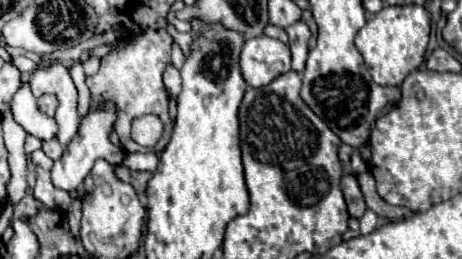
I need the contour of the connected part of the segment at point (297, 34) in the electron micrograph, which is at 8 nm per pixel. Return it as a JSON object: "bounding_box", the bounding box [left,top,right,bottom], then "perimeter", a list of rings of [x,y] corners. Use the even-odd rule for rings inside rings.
{"bounding_box":[285,21,311,67],"perimeter":[[[297,21],[295,25],[287,27],[285,31],[289,35],[289,47],[291,47],[291,53],[293,53],[293,67],[305,65],[307,43],[309,43],[309,37],[311,37],[307,23],[305,21]]]}

